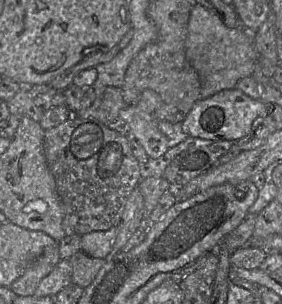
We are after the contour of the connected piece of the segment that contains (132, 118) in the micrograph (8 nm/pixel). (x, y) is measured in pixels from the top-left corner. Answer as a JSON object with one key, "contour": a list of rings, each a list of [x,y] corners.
{"contour":[[[145,89],[137,102],[120,109],[120,117],[128,124],[130,134],[150,158],[159,158],[168,150],[167,137],[159,130],[154,112],[161,105],[160,95]]]}

